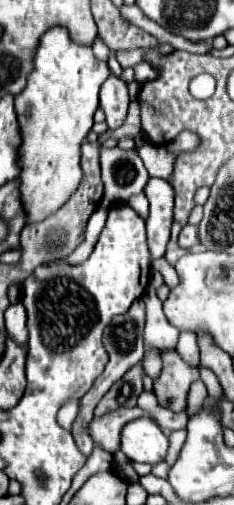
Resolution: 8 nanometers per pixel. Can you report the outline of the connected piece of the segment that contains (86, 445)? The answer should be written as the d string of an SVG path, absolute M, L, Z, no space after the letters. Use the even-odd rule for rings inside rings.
M135 301L127 313L113 317L111 323L105 329L103 343L105 343L105 349L109 353L107 369L103 371L99 381L95 381L95 385L81 397L81 401L79 401L79 415L77 415L75 423L73 423L73 439L75 439L77 447L79 447L79 451L85 453L85 455L89 455L91 449L93 449L93 441L91 441L91 437L87 437L87 425L91 423L95 405L101 401L101 397L109 391L109 387L115 381L119 381L135 363L139 363L143 359L143 353L145 353L145 349L143 349L143 327L145 327L145 303L143 301Z

